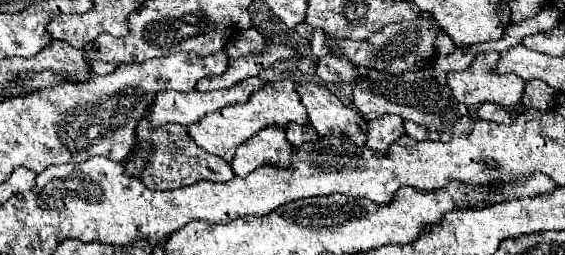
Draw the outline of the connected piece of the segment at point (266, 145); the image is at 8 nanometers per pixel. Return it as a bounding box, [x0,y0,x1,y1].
[231,125,291,177]

